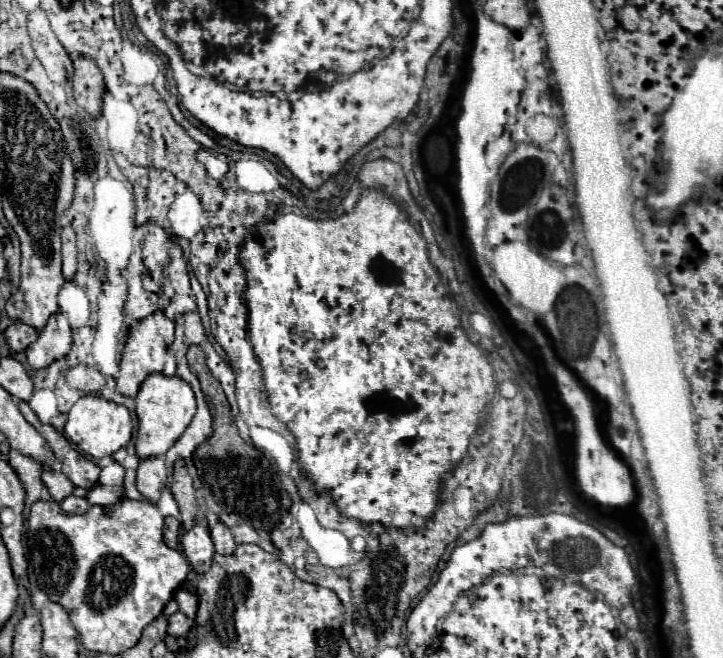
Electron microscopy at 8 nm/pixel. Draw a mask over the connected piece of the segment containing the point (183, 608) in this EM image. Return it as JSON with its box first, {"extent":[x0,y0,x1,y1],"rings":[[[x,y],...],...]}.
{"extent":[175,589,197,619],"rings":[[[179,589],[175,593],[175,601],[179,605],[179,611],[185,613],[189,619],[195,619],[195,613],[197,613],[197,595],[187,591],[187,589]]]}

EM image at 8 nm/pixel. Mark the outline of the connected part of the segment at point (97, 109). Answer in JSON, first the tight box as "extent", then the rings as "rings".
{"extent":[73,57,103,117],"rings":[[[77,57],[73,61],[75,73],[73,73],[73,93],[79,107],[83,107],[91,117],[101,115],[103,105],[103,73],[97,67],[97,63],[89,57]]]}

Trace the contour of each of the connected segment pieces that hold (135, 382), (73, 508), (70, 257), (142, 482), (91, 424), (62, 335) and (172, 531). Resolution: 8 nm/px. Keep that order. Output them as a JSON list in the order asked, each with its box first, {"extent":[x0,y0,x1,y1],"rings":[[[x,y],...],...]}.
[{"extent":[117,311,175,397],"rings":[[[161,311],[145,317],[139,321],[127,335],[123,357],[121,357],[121,373],[117,377],[117,391],[127,397],[135,397],[141,383],[151,373],[163,373],[163,375],[175,375],[175,355],[171,351],[173,343],[173,321],[167,319]]]},{"extent":[61,495,89,515],"rings":[[[69,495],[65,497],[61,503],[61,509],[65,513],[77,513],[77,515],[83,515],[89,511],[89,503],[83,499],[83,497],[75,497],[75,495]]]},{"extent":[61,225,77,279],"rings":[[[71,225],[61,231],[61,257],[63,257],[63,275],[71,279],[77,269],[77,247],[75,247],[75,231]]]},{"extent":[137,457,167,505],"rings":[[[161,457],[143,459],[137,467],[137,489],[139,489],[139,493],[147,501],[157,505],[165,485],[167,485],[167,469],[165,469],[163,459]]]},{"extent":[65,395,133,459],"rings":[[[85,395],[81,397],[69,411],[65,423],[65,437],[85,455],[93,459],[103,459],[113,455],[117,449],[129,443],[133,431],[133,421],[129,409],[125,405],[117,405],[113,401],[103,399],[101,395]]]},{"extent":[27,313,73,371],"rings":[[[55,313],[49,317],[47,325],[43,327],[39,339],[31,343],[27,353],[27,363],[33,371],[41,367],[49,367],[49,363],[65,357],[73,343],[73,331],[67,323],[67,319],[61,313]]]},{"extent":[163,517,179,549],"rings":[[[165,517],[163,541],[165,541],[171,549],[177,549],[177,547],[179,547],[179,521],[177,521],[175,517]]]}]

